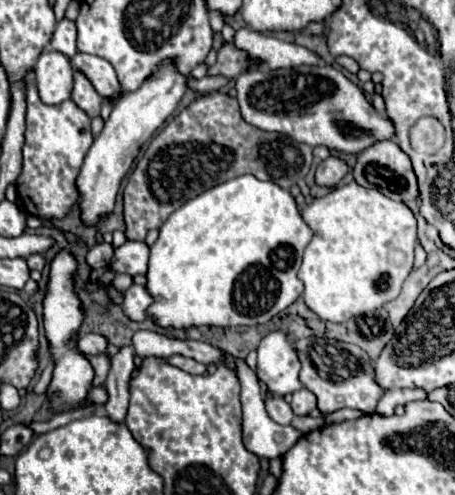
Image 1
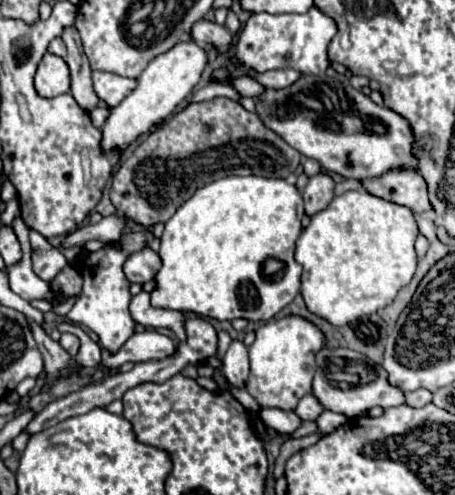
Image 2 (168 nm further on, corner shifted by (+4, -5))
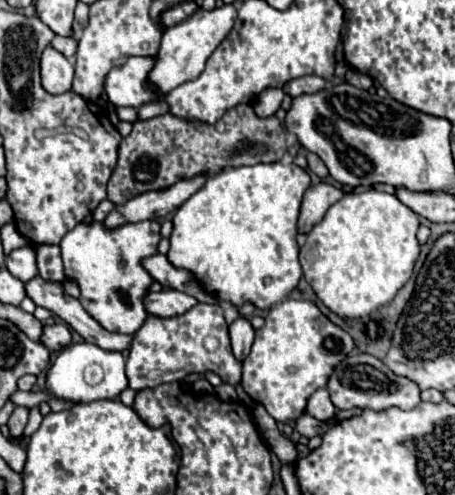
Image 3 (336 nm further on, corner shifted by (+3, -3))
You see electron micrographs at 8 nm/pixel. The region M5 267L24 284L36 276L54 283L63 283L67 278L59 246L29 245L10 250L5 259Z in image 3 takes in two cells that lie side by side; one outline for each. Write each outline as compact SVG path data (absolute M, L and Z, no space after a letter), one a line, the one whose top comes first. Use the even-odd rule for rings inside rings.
M31 245L8 251L5 267L24 284L39 276L36 252Z
M33 245L32 248L36 252L39 277L46 281L63 283L67 277L64 274L59 246Z

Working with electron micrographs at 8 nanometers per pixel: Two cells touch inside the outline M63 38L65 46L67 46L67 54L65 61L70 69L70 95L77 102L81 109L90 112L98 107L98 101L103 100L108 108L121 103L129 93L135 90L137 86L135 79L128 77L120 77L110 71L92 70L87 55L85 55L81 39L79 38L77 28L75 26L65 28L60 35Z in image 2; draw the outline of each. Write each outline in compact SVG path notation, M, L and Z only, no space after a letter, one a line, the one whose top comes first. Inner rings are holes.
M75 26L65 28L60 35L67 46L65 61L70 69L70 95L81 109L90 112L98 107L99 97L92 83L92 69L85 55L81 39Z
M92 70L92 83L95 94L107 104L108 108L121 103L137 86L135 79L98 70Z

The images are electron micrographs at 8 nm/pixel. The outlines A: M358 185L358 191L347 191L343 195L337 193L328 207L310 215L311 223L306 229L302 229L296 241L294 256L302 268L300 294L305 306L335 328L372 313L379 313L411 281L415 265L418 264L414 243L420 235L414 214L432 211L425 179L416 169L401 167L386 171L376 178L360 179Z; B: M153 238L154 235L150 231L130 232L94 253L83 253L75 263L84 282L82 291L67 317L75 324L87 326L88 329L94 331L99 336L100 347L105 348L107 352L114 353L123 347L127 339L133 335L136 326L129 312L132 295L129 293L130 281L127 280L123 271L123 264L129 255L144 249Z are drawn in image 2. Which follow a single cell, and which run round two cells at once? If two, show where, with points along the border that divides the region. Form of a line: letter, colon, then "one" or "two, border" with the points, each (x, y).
A: two, border (360, 188), (380, 198), (406, 206), (413, 214)
B: one

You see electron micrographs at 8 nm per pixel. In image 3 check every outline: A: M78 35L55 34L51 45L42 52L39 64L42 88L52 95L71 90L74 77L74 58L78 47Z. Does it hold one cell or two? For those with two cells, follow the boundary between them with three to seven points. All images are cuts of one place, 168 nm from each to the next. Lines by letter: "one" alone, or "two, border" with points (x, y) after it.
A: two, border (51, 46), (62, 53), (72, 61)

